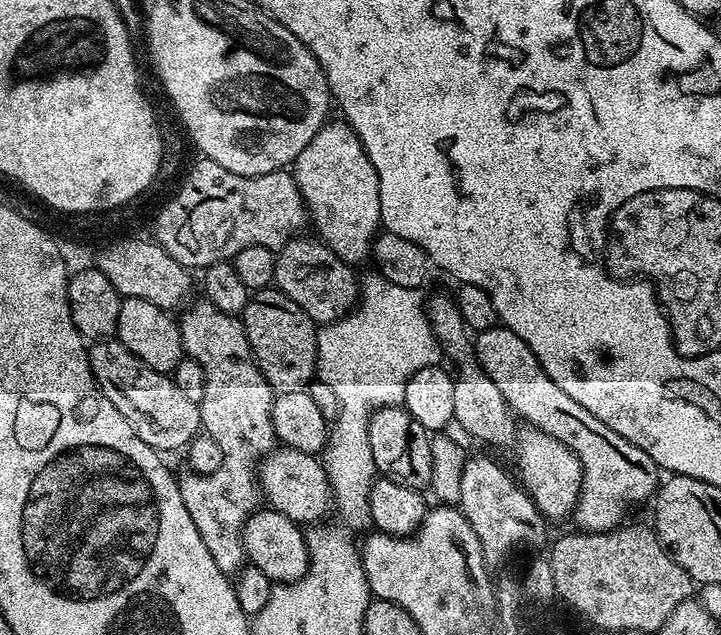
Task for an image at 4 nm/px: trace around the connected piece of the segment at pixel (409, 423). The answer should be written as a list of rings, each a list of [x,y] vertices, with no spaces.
[[[403,406],[378,408],[368,419],[370,454],[377,473],[398,486],[427,489],[431,482],[431,446],[433,437]]]

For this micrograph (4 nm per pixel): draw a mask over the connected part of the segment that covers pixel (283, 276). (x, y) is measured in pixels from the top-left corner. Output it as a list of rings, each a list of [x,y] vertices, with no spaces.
[[[300,234],[288,241],[283,248],[276,252],[276,265],[274,266],[274,284],[279,288],[290,302],[298,302],[298,306],[318,326],[332,324],[341,320],[343,316],[353,311],[358,304],[358,276],[343,260],[338,259],[319,239],[307,240],[307,235]]]

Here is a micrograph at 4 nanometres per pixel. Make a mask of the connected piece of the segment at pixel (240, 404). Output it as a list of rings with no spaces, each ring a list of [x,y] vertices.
[[[201,299],[199,303],[193,308],[185,307],[184,317],[179,317],[178,323],[185,357],[198,362],[198,366],[202,366],[204,371],[206,394],[202,394],[202,402],[199,404],[200,426],[206,435],[214,438],[214,442],[218,442],[218,446],[222,449],[222,466],[218,466],[214,474],[198,474],[189,471],[188,477],[179,481],[179,486],[182,502],[186,505],[186,511],[194,521],[194,526],[198,526],[198,534],[206,545],[206,550],[210,550],[218,570],[222,570],[224,576],[232,578],[246,564],[244,543],[240,533],[243,532],[244,524],[252,517],[252,513],[262,504],[262,493],[258,483],[260,462],[278,444],[272,425],[274,393],[252,357],[243,319],[218,310],[218,306],[214,306],[209,300]]]

